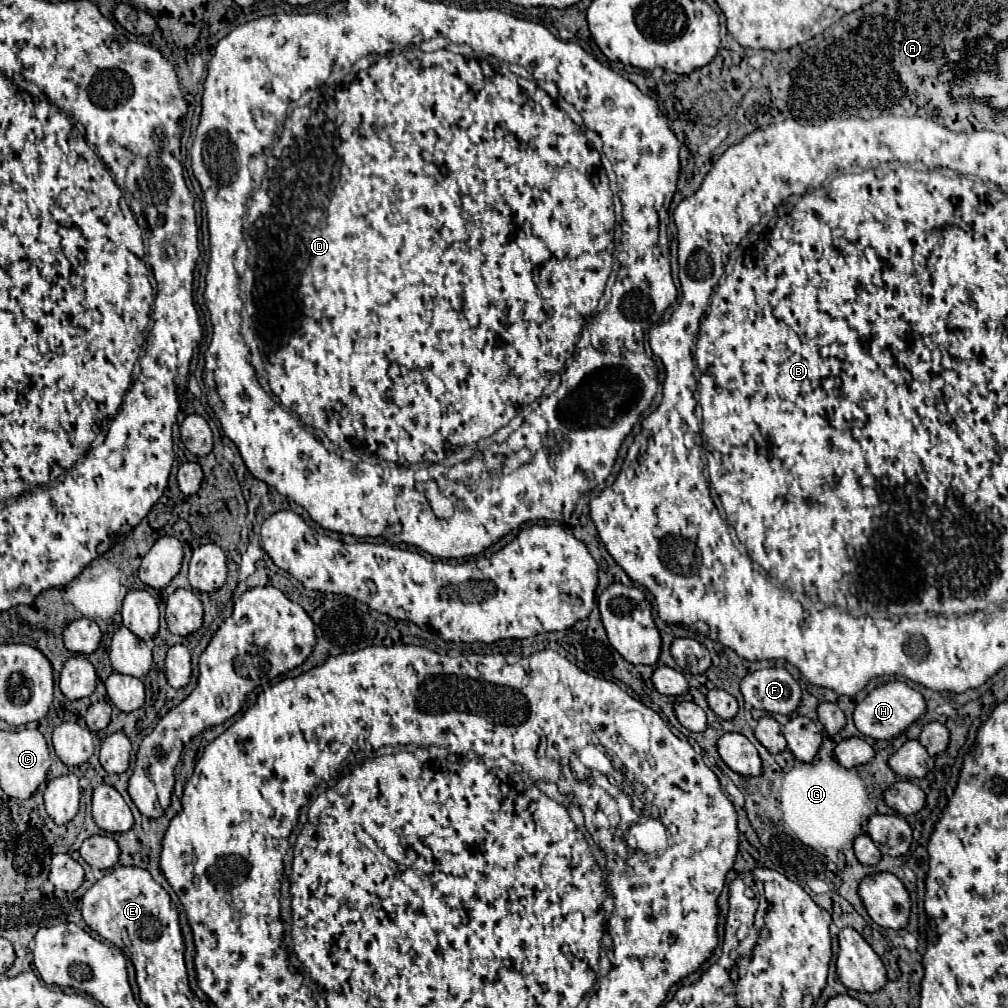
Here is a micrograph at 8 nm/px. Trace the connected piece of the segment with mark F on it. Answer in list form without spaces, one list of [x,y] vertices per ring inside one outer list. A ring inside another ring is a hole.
[[[759,669],[741,681],[745,703],[769,713],[791,715],[801,703],[801,687],[787,669]]]

